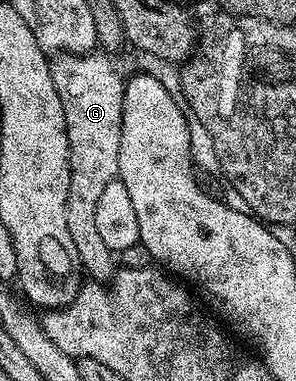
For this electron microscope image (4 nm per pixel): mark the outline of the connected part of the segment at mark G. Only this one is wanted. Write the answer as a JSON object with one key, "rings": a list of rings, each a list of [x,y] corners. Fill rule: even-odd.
{"rings":[[[91,52],[89,54],[59,54],[50,63],[50,75],[52,76],[52,84],[56,88],[56,92],[60,96],[60,104],[64,108],[64,120],[66,121],[66,131],[68,132],[68,148],[70,149],[70,183],[68,184],[68,200],[66,201],[66,211],[68,212],[68,233],[72,235],[72,244],[76,244],[76,256],[78,257],[78,265],[93,281],[103,284],[109,283],[116,273],[116,254],[115,251],[108,248],[108,244],[104,244],[104,240],[100,237],[100,231],[96,229],[96,204],[100,200],[100,195],[104,193],[107,184],[115,182],[118,176],[118,161],[120,160],[120,128],[122,127],[122,109],[124,108],[124,92],[126,84],[123,75],[118,75],[118,70],[105,58],[105,53]]]}

